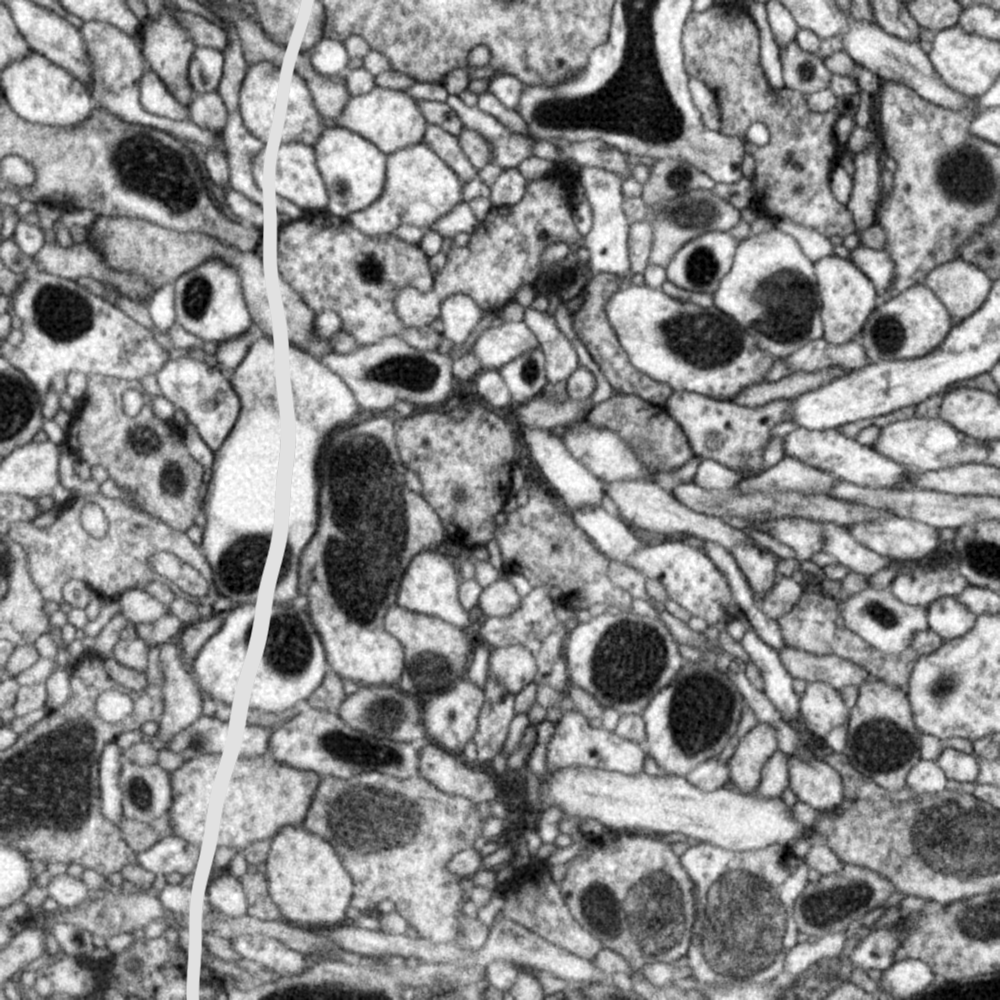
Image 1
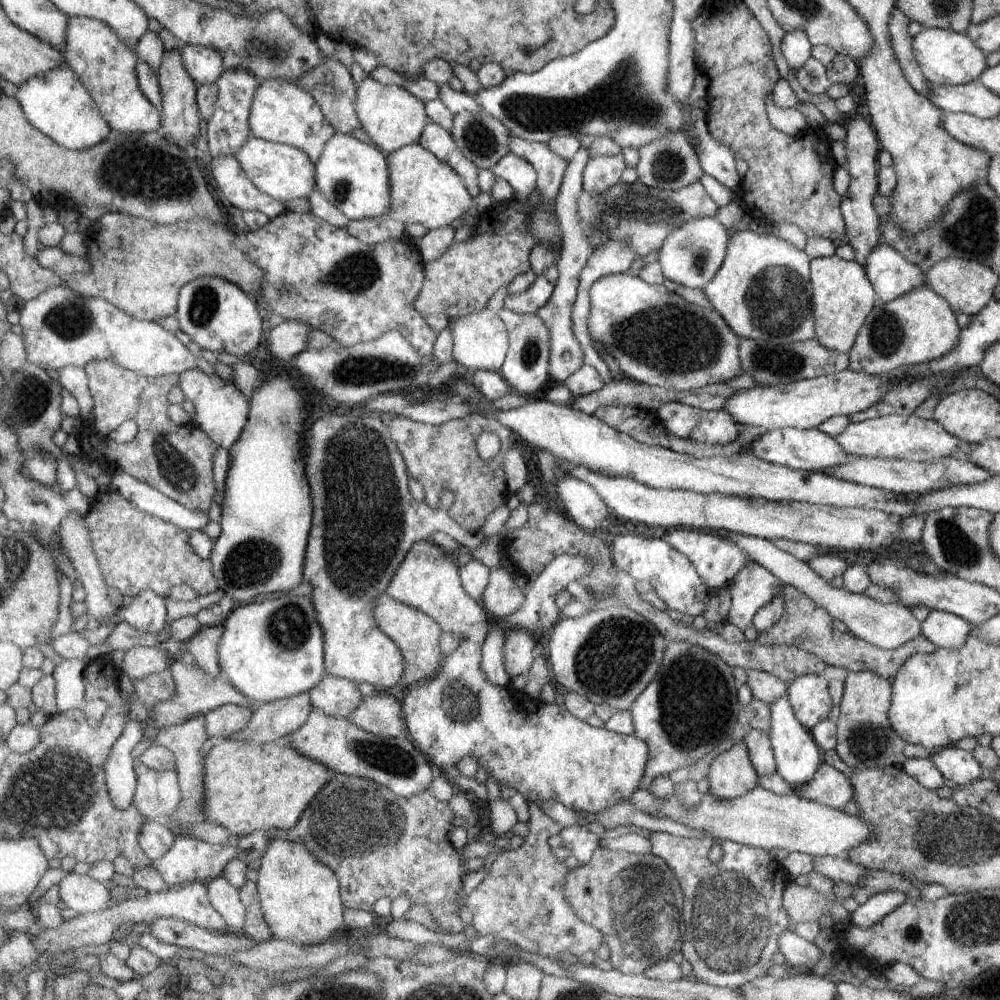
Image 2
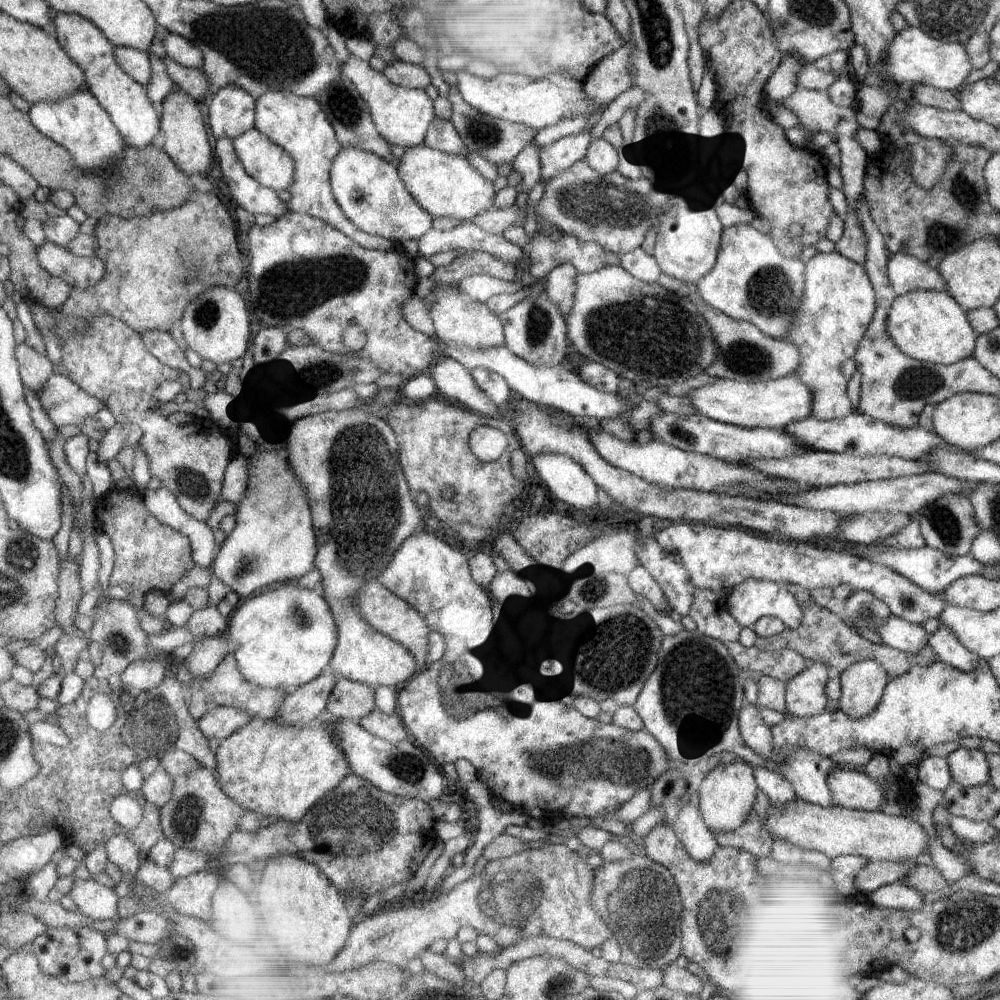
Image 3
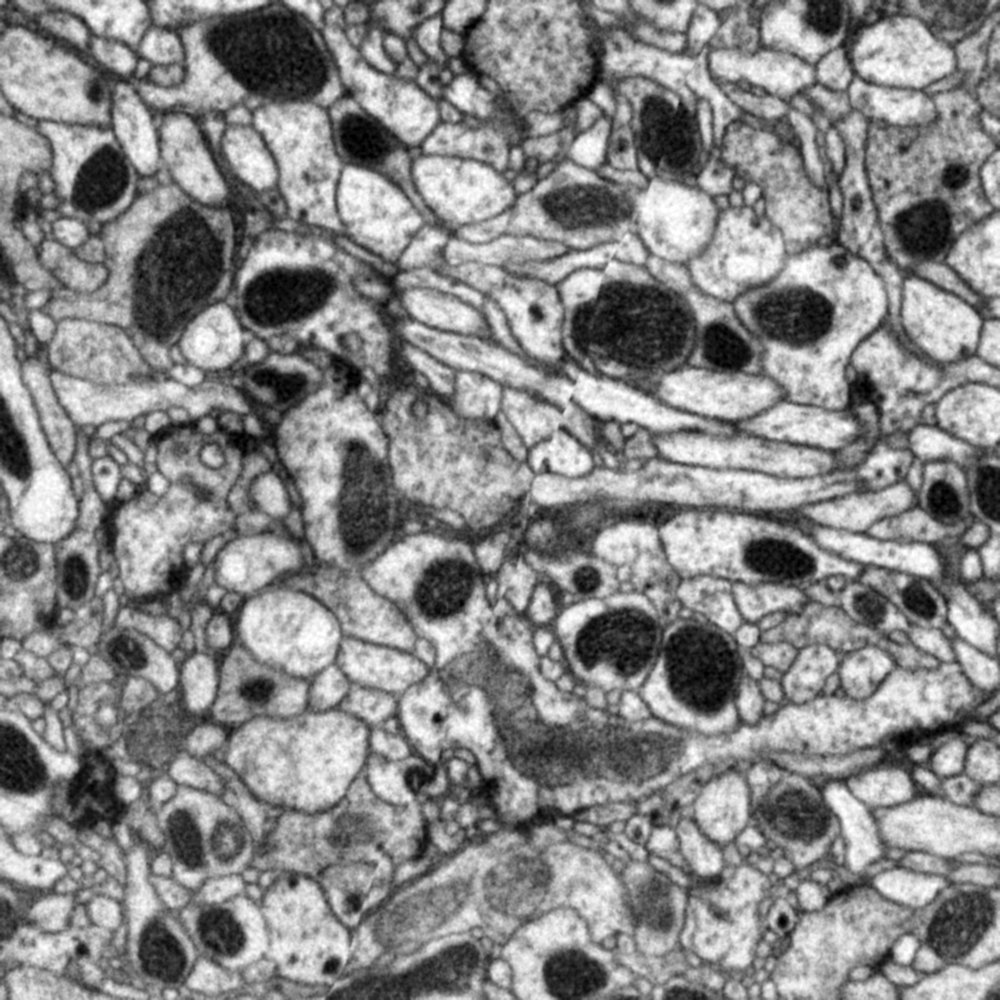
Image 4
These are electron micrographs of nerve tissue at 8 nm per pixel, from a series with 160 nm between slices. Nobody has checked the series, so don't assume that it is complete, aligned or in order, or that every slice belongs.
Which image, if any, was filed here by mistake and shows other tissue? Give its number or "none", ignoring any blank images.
none

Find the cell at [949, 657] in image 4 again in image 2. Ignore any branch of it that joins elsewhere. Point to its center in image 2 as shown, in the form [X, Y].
[887, 625]

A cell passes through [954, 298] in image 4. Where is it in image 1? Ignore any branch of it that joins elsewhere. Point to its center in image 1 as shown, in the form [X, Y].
[914, 321]

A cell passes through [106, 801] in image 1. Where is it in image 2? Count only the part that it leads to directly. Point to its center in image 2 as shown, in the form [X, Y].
[121, 766]

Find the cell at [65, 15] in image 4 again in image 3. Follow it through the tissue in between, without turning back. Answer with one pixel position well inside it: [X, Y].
[127, 101]

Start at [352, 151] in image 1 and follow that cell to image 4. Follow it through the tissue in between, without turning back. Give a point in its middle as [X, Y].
[379, 215]

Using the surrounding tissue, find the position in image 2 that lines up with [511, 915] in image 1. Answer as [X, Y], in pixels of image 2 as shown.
[501, 914]

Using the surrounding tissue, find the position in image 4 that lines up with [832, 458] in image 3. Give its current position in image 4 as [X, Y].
[835, 451]

